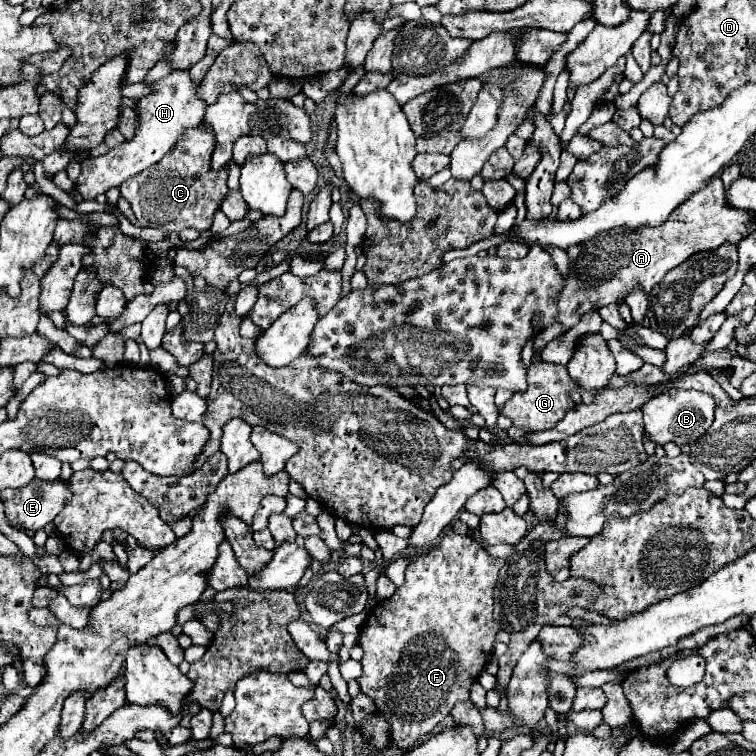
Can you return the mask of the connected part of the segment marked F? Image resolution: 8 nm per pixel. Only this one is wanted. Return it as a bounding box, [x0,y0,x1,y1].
[357,529,503,749]

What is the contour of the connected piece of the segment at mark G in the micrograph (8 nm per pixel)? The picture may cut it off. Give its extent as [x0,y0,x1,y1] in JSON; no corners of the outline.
[501,361,577,431]

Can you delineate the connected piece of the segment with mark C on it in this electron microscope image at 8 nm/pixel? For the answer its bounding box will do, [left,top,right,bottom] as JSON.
[119,121,229,233]

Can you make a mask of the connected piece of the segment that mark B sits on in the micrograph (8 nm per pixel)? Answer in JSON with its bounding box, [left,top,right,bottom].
[641,389,715,447]

